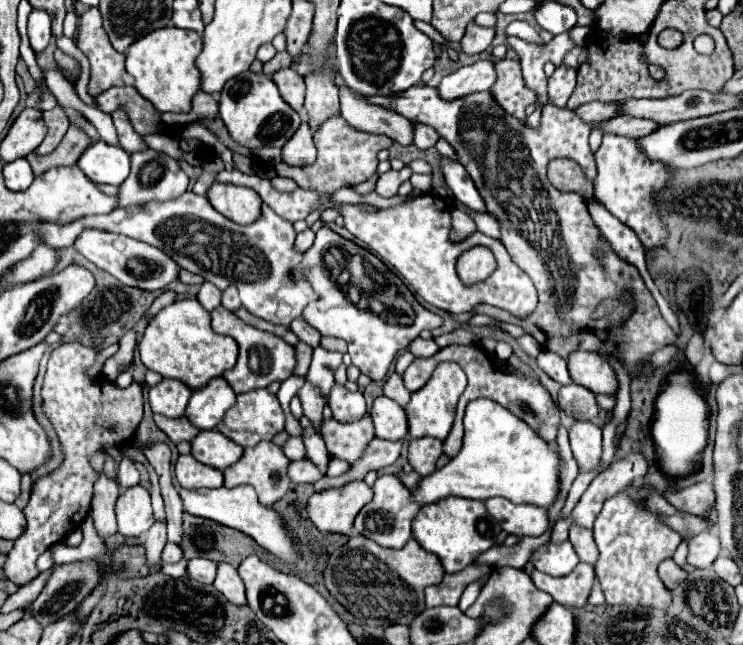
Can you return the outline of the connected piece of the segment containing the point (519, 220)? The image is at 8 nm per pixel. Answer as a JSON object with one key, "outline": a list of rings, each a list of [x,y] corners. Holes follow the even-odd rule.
{"outline":[[[564,65],[556,68],[547,83],[549,104],[541,113],[541,118],[548,119],[540,119],[538,129],[520,123],[506,113],[490,91],[446,101],[436,93],[438,89],[414,85],[412,89],[406,89],[392,107],[410,121],[434,127],[438,135],[454,147],[460,163],[474,179],[486,209],[500,223],[502,243],[512,261],[532,277],[538,289],[538,307],[526,319],[508,319],[510,315],[500,309],[496,311],[496,307],[474,307],[472,313],[484,313],[494,319],[502,317],[506,323],[520,325],[540,347],[546,347],[546,351],[552,351],[562,359],[568,359],[574,351],[606,353],[616,357],[630,377],[646,377],[656,369],[646,363],[648,357],[658,349],[672,345],[676,333],[662,319],[638,269],[612,251],[608,239],[592,221],[586,199],[580,193],[554,189],[546,177],[546,165],[554,157],[576,161],[590,181],[596,177],[594,155],[588,147],[590,127],[564,107],[576,82],[575,70]],[[624,293],[634,293],[636,301],[632,303],[632,315],[620,327],[608,317],[592,317],[600,301]]]}

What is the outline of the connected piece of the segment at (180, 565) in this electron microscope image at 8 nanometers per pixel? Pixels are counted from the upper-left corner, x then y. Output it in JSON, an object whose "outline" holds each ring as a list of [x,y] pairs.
{"outline":[[[182,559],[182,561],[174,563],[174,565],[162,565],[160,571],[170,575],[170,577],[184,577],[186,575],[186,559]]]}

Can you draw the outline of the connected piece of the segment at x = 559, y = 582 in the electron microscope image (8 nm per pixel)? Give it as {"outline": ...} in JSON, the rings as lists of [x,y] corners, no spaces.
{"outline":[[[576,565],[576,569],[564,577],[550,577],[540,571],[532,573],[534,585],[552,595],[552,599],[564,607],[584,607],[594,579],[596,575],[592,565]]]}

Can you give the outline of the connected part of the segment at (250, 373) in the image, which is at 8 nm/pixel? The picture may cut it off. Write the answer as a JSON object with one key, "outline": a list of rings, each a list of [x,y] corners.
{"outline":[[[216,307],[212,311],[212,329],[216,333],[222,333],[222,335],[228,335],[228,337],[236,339],[236,343],[240,347],[238,363],[234,365],[234,369],[230,369],[222,375],[232,385],[232,389],[236,393],[246,393],[246,391],[252,391],[252,389],[268,387],[270,383],[284,381],[294,373],[296,351],[294,351],[292,345],[288,345],[284,339],[276,337],[274,333],[260,331],[252,325],[246,325],[240,317],[236,317],[232,311],[228,311],[224,307]]]}

